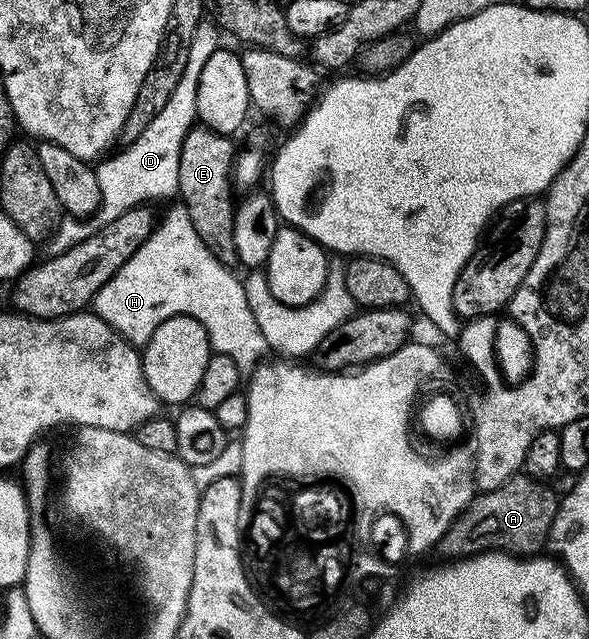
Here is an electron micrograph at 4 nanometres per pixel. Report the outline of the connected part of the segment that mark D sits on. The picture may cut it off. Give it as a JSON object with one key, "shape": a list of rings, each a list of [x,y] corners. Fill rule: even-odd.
{"shape":[[[202,22],[197,25],[195,38],[191,38],[191,50],[187,54],[187,66],[183,69],[183,78],[179,78],[179,86],[175,86],[175,94],[167,98],[167,106],[163,106],[163,110],[155,114],[155,122],[151,122],[151,126],[147,126],[147,130],[143,130],[143,134],[139,134],[135,142],[124,145],[120,149],[122,152],[114,151],[106,155],[96,165],[95,171],[101,195],[99,216],[102,216],[102,221],[117,220],[133,208],[148,205],[150,203],[148,200],[165,200],[169,195],[177,192],[183,138],[187,138],[189,129],[194,127],[197,120],[199,74],[203,74],[203,66],[207,66],[207,58],[211,58],[211,54],[215,54],[217,49],[222,47],[221,39],[223,36],[216,23]]]}

